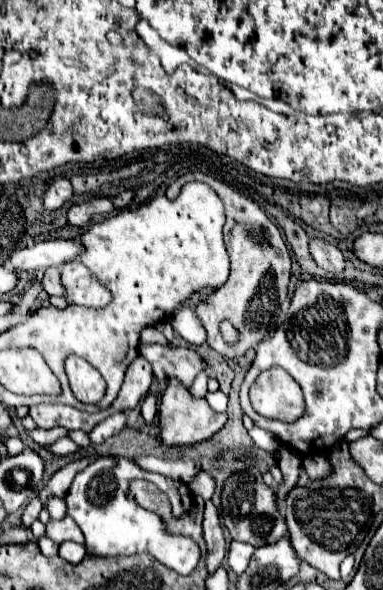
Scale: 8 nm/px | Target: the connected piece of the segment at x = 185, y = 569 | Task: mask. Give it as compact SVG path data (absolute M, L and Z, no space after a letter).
M104 456L92 460L82 472L76 474L68 494L64 496L66 512L74 518L80 530L86 536L86 550L94 556L128 556L138 552L150 552L168 568L176 570L178 574L190 574L200 558L200 548L186 536L168 536L164 530L164 522L144 508L140 508L134 498L128 494L128 482L132 478L142 478L154 482L170 500L174 516L184 516L190 508L194 496L190 494L184 482L176 482L156 472L142 470L130 458L116 458Z

